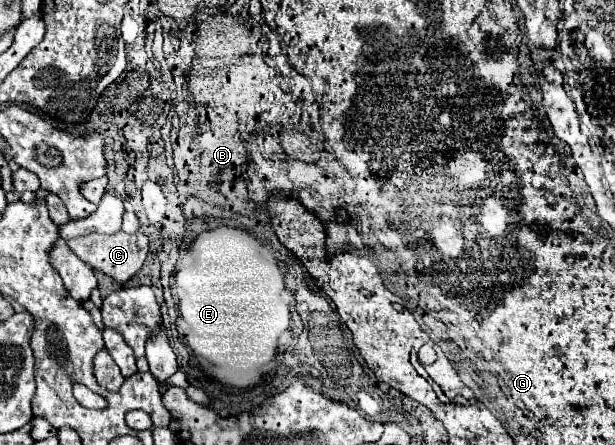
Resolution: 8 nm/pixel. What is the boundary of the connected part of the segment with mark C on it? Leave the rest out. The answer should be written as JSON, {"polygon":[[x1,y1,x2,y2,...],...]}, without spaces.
{"polygon":[[118,231,112,235,90,233,84,237,68,239,66,243,72,249,72,253,76,253,86,265,90,265,94,271,100,271,112,277,116,283,126,283,132,275,136,275,144,265,146,253,148,253,148,237,144,233,134,233,134,235,128,235,124,231]]}

